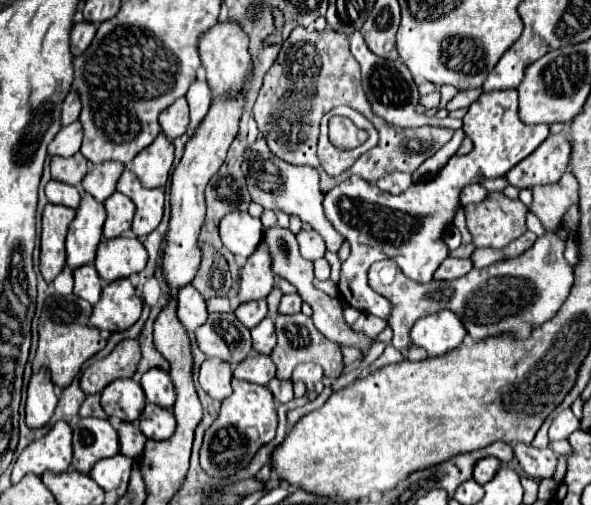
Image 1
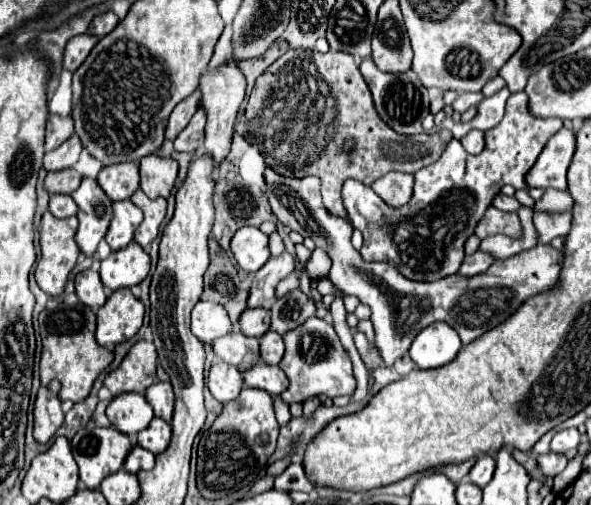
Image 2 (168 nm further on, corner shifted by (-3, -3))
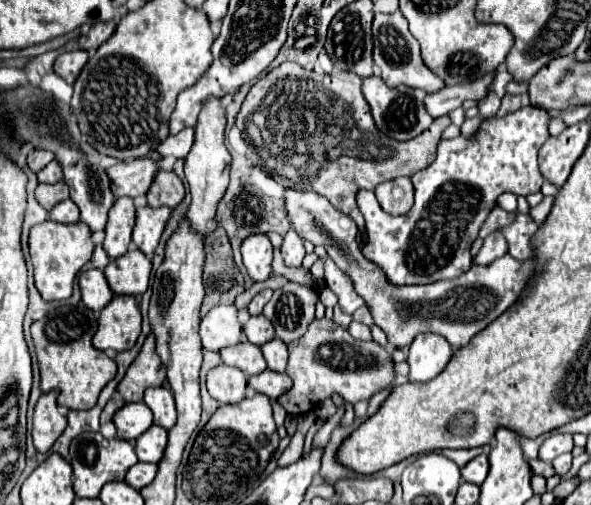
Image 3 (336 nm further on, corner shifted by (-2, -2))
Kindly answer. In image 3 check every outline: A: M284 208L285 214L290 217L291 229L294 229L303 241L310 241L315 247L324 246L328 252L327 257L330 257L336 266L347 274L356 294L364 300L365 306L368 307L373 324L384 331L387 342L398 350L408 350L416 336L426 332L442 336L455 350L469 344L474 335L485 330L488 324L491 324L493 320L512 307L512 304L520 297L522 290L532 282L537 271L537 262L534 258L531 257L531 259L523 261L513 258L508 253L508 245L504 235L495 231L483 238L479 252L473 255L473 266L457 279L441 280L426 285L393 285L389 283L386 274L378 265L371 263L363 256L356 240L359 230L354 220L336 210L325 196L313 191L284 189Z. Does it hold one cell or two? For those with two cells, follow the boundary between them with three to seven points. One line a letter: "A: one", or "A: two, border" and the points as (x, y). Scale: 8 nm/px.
A: two, border (507, 253), (485, 265), (473, 264)

